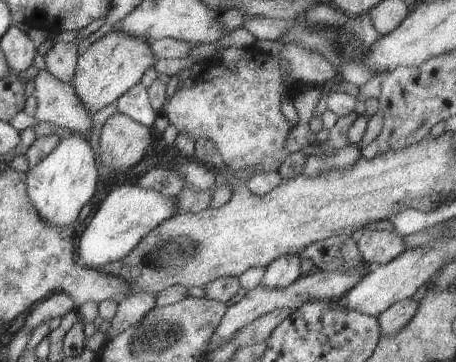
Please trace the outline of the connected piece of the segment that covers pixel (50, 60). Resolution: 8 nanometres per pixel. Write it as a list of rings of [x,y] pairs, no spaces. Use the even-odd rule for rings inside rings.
[[[55,43],[46,54],[46,69],[60,81],[70,83],[77,70],[79,54],[77,44]]]

